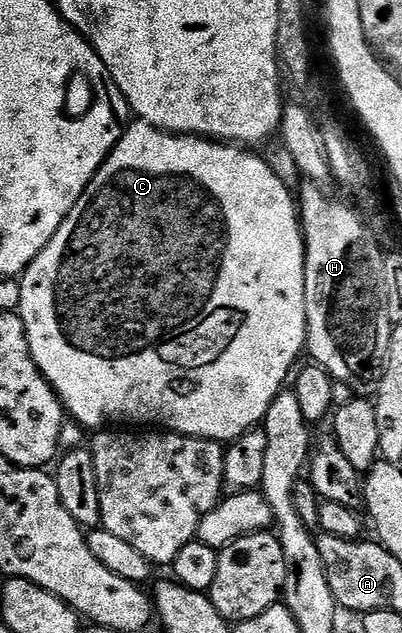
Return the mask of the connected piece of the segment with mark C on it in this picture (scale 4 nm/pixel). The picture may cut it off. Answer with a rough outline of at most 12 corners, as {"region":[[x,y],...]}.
{"region":[[133,121],[18,282],[71,421],[225,444],[305,349],[261,155]]}

